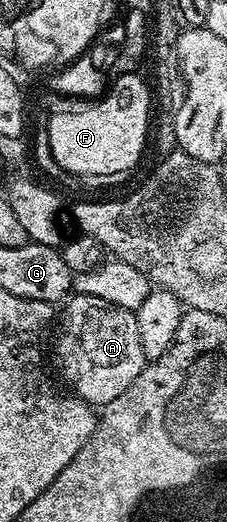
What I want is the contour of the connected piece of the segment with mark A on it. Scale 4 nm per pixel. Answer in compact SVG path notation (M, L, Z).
M78 294L72 295L62 308L57 320L59 333L55 336L55 364L64 382L71 387L68 389L74 395L80 396L87 404L102 406L113 402L117 394L129 390L133 378L137 378L137 374L141 374L141 370L149 363L145 358L145 350L141 350L141 333L137 330L135 314L121 306L113 306L113 302L105 302L105 298Z

